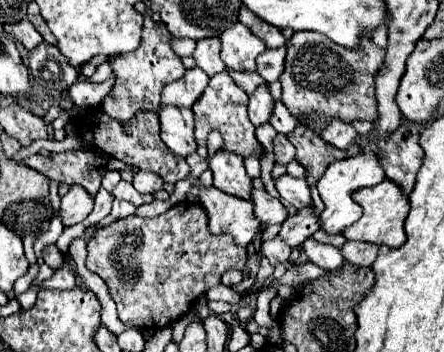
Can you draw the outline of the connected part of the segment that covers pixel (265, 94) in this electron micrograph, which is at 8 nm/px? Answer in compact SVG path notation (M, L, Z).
M259 85L251 95L249 95L249 119L255 127L263 125L269 121L273 109L273 97L269 91L269 85Z

